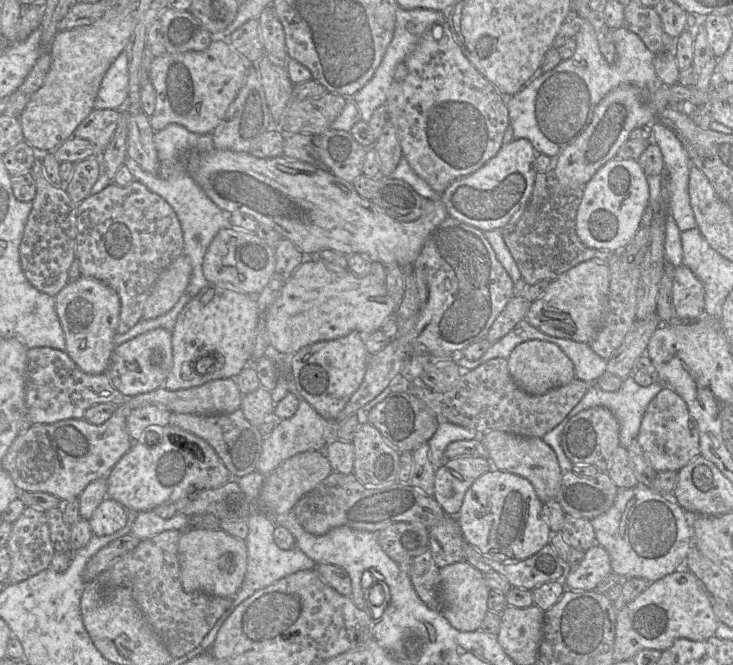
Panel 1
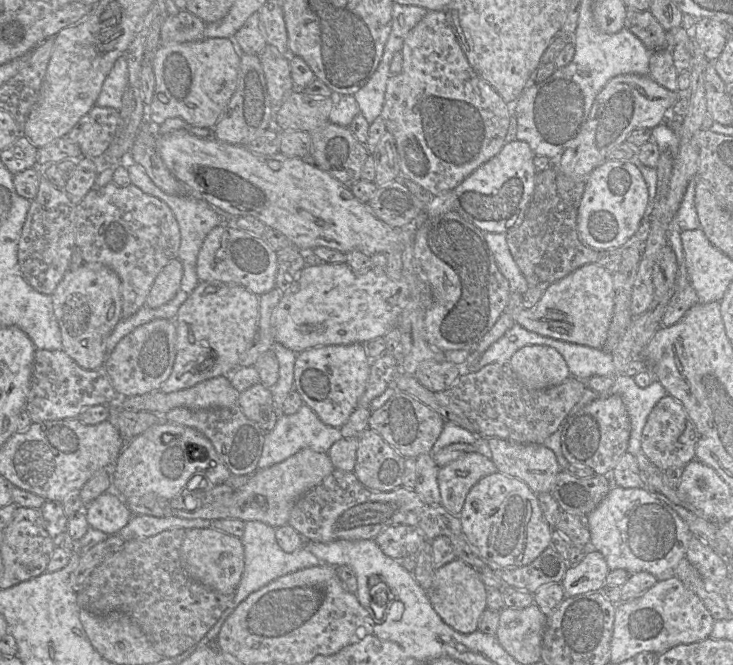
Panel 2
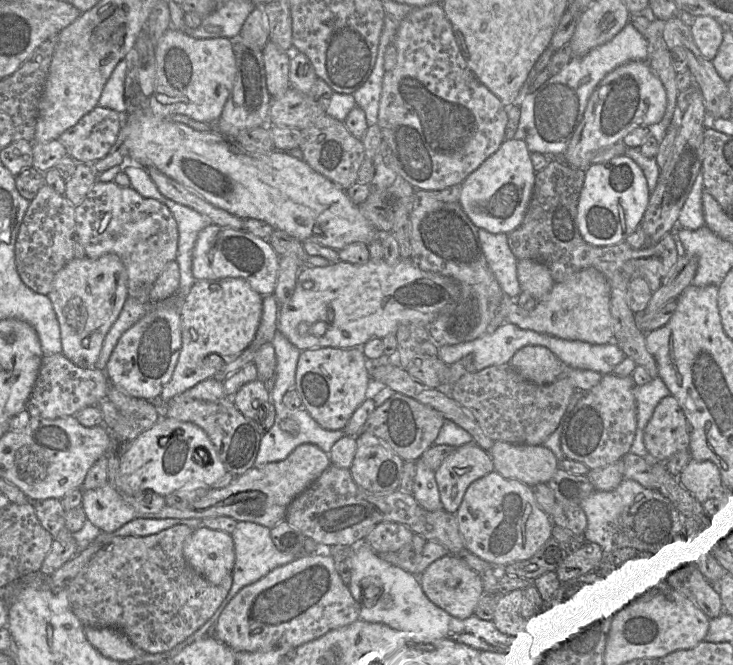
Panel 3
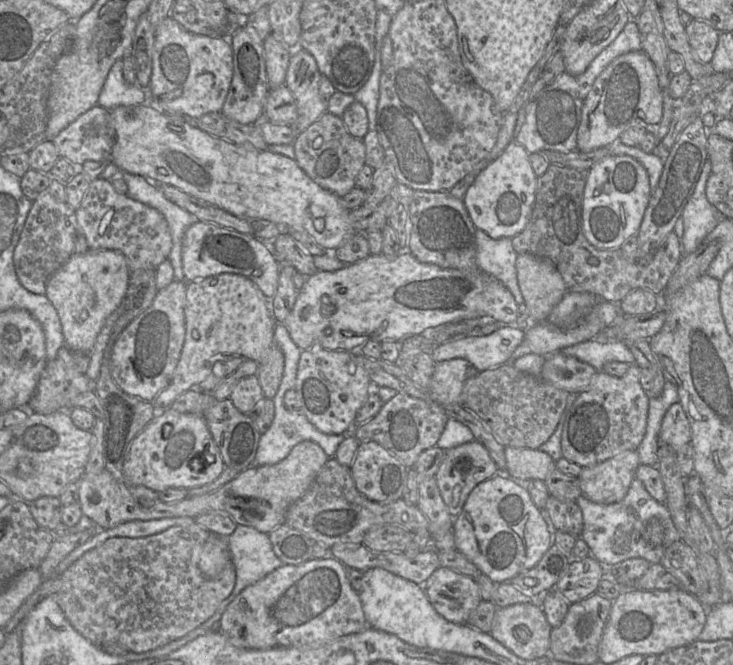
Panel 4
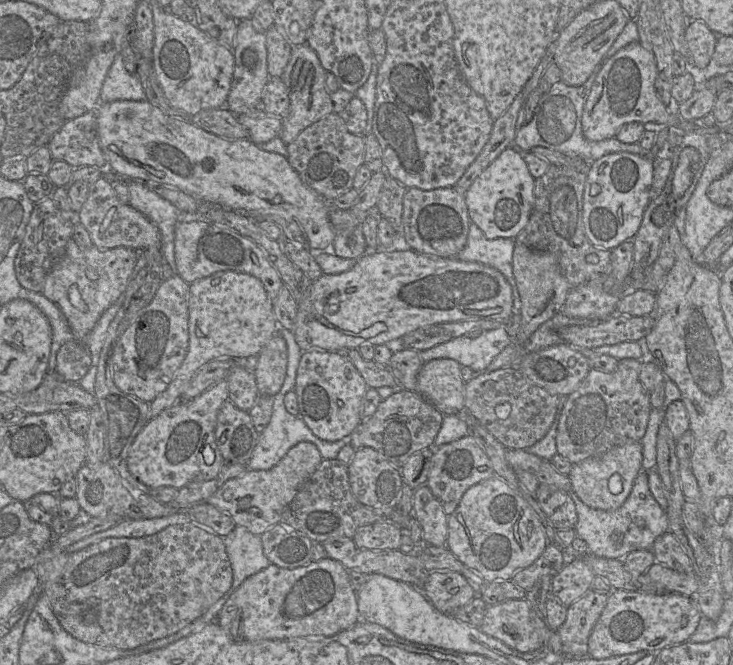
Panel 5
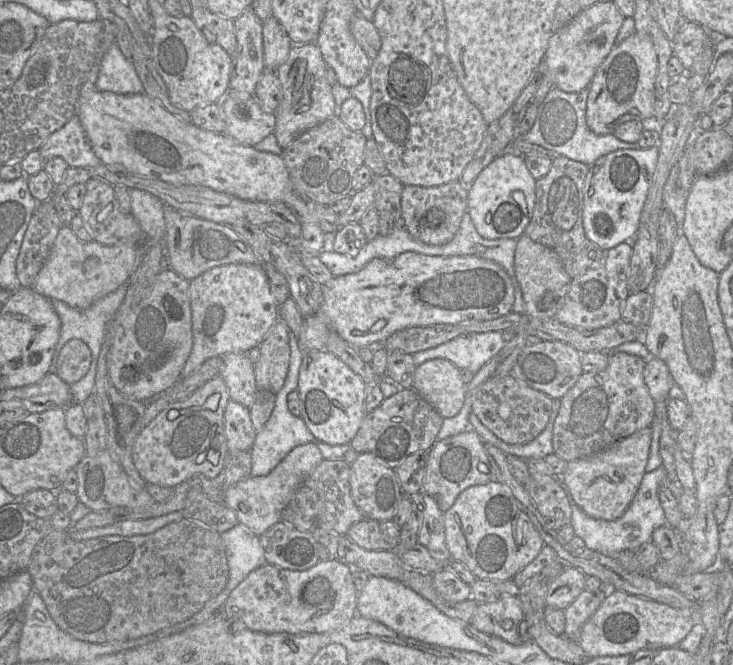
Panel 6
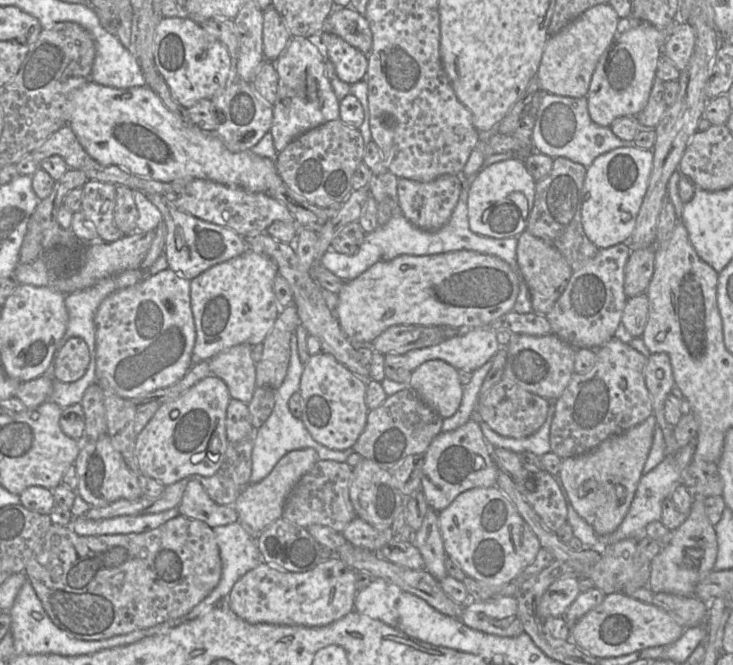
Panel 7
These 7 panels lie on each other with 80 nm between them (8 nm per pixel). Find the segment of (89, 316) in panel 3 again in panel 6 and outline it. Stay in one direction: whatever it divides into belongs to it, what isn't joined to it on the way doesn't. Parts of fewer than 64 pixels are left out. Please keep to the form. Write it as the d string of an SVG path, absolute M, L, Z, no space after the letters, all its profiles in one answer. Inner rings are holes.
M64 225L55 239L51 252L37 274L34 289L39 294L86 309L96 300L127 283L142 254L142 242L103 245L95 240L81 241L69 225Z

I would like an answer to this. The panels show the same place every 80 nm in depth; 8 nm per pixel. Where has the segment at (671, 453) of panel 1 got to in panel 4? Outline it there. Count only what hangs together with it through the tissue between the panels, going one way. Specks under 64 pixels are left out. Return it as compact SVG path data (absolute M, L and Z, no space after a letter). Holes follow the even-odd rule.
M679 402L673 403L662 418L659 445L666 444L678 451L690 441L691 428L687 416Z

